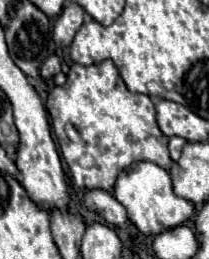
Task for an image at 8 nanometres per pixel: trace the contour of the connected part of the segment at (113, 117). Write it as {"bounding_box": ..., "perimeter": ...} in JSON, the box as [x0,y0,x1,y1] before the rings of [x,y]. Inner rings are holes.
{"bounding_box":[47,60,173,194],"perimeter":[[[111,60],[91,66],[73,64],[71,72],[67,74],[67,82],[63,86],[55,86],[55,90],[49,94],[47,110],[71,178],[85,192],[101,188],[113,194],[117,174],[141,160],[155,162],[163,168],[173,164],[167,150],[169,138],[157,126],[151,98],[147,94],[129,92]],[[67,124],[73,124],[73,128],[79,132],[79,142],[73,142],[67,136]]]}

